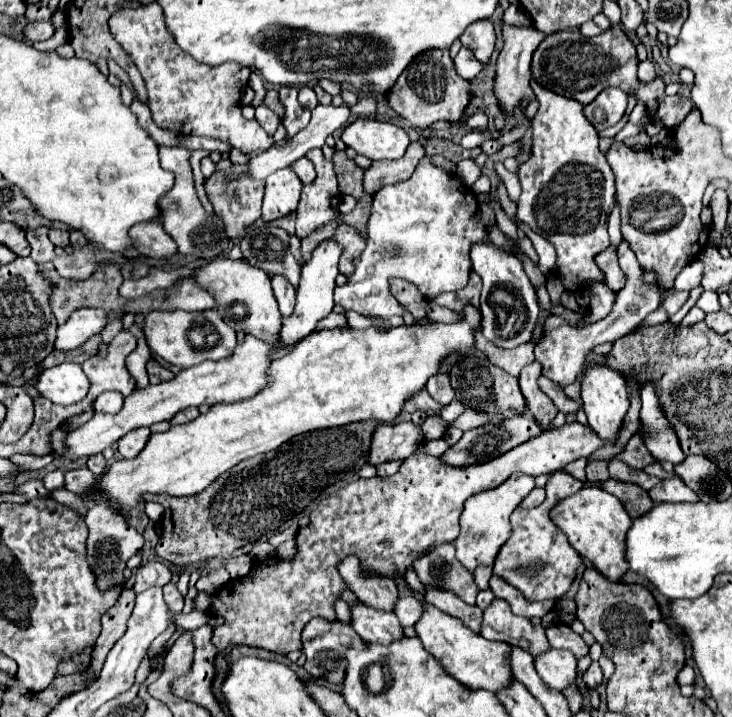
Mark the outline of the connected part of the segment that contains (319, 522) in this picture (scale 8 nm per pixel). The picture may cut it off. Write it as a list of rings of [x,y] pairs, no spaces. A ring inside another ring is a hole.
[[[572,422],[564,424],[560,430],[548,430],[540,436],[520,444],[518,448],[512,448],[504,456],[498,456],[496,460],[488,460],[484,464],[474,464],[468,468],[452,468],[448,464],[442,464],[440,458],[428,456],[424,452],[414,452],[410,458],[406,458],[400,466],[400,470],[390,478],[360,478],[356,482],[350,482],[348,486],[340,488],[340,492],[324,498],[312,512],[310,522],[304,528],[298,528],[296,544],[298,550],[294,558],[280,560],[280,558],[266,558],[262,562],[256,562],[256,566],[238,580],[230,580],[218,594],[212,596],[212,604],[208,612],[212,616],[222,618],[222,624],[218,624],[212,632],[212,644],[224,652],[228,646],[256,646],[264,648],[276,654],[288,654],[292,650],[302,650],[300,634],[304,626],[312,618],[324,618],[328,622],[336,620],[334,604],[342,596],[342,592],[348,588],[338,574],[338,564],[342,558],[354,554],[360,558],[362,566],[372,574],[382,574],[386,578],[400,578],[406,574],[406,568],[412,566],[412,562],[418,556],[424,556],[430,548],[436,544],[454,542],[460,534],[458,518],[462,514],[464,502],[474,496],[474,492],[490,490],[500,486],[510,474],[524,472],[530,476],[540,474],[554,474],[562,470],[568,462],[574,462],[578,458],[588,458],[594,450],[604,446],[604,442],[592,432],[592,428]]]

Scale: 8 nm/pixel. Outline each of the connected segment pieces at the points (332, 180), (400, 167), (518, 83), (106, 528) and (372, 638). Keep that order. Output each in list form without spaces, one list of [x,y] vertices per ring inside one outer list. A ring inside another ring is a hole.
[[[320,148],[308,150],[306,158],[314,164],[318,176],[312,184],[302,188],[302,198],[298,204],[296,218],[296,236],[306,238],[316,228],[328,224],[336,218],[338,210],[338,190],[336,190],[336,174],[332,162],[324,158]]]
[[[410,142],[406,154],[400,160],[378,160],[364,170],[364,192],[376,194],[386,184],[398,184],[412,176],[418,160],[424,156],[420,142]]]
[[[502,22],[502,36],[504,36],[504,48],[498,56],[496,64],[496,96],[502,104],[504,112],[512,112],[516,106],[520,106],[522,98],[534,100],[534,92],[530,88],[530,60],[536,50],[536,46],[544,40],[544,32],[536,30],[534,26],[510,26]]]
[[[102,504],[92,506],[88,510],[84,522],[90,530],[90,536],[88,536],[88,564],[92,566],[92,570],[98,576],[100,590],[106,590],[106,588],[124,580],[122,572],[126,568],[126,560],[132,558],[142,548],[144,538],[132,526],[128,526],[128,522],[124,520],[122,514],[114,512],[108,506],[102,506]]]
[[[358,604],[352,608],[352,628],[368,640],[368,644],[392,644],[394,640],[404,638],[402,624],[392,612],[380,612]]]

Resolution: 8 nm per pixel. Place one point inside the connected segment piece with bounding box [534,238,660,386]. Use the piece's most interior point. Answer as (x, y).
(562, 351)

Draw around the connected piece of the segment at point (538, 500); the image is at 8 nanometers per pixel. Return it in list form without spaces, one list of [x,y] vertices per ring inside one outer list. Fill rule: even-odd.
[[[534,488],[534,490],[524,498],[522,506],[524,506],[524,508],[534,508],[534,506],[540,506],[544,500],[546,500],[544,488]]]

